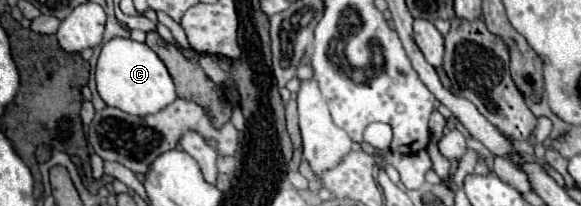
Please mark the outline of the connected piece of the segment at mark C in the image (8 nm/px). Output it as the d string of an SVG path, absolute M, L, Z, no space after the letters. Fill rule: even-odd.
M113 38L103 44L95 68L95 80L97 92L107 106L135 116L157 114L177 98L173 78L161 58L147 44L135 42L131 38Z

